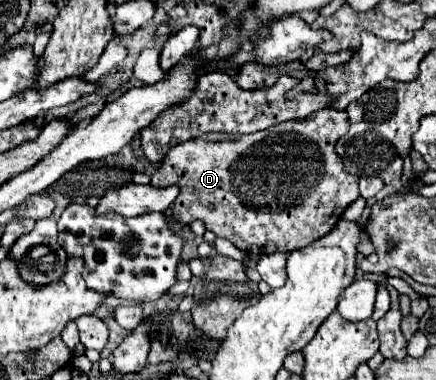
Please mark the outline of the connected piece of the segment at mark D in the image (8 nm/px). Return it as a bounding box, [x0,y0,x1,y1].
[151,107,359,255]

